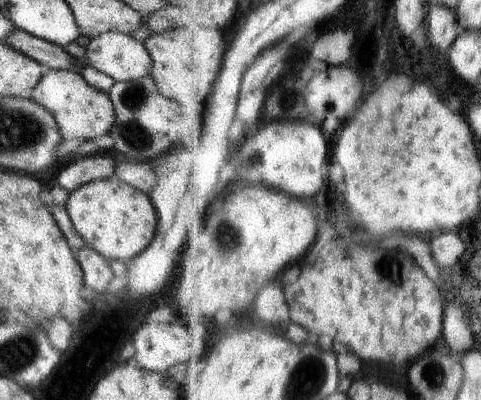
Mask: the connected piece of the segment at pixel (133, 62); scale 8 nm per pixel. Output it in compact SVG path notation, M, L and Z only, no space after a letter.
M115 31L90 39L85 58L88 66L111 76L115 82L149 77L152 67L142 42Z

